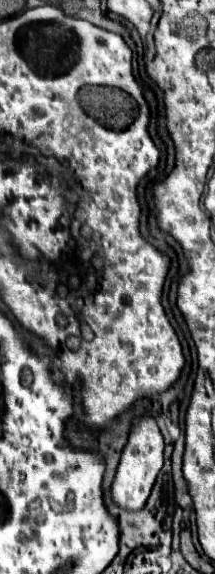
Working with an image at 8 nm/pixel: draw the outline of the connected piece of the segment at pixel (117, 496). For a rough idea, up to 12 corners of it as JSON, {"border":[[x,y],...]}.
{"border":[[152,417],[136,421],[112,501],[142,511],[162,469],[164,439]]}

